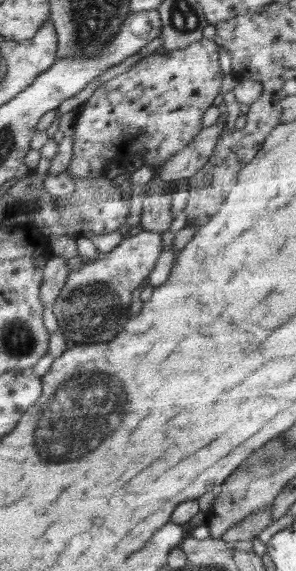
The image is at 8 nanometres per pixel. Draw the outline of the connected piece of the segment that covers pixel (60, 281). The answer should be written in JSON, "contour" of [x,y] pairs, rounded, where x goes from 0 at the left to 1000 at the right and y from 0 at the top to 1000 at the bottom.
{"contour":[[[172,447],[152,466],[152,482],[142,485],[132,520],[142,536],[176,536],[203,510],[223,497],[240,471],[223,464],[226,454]]]}

